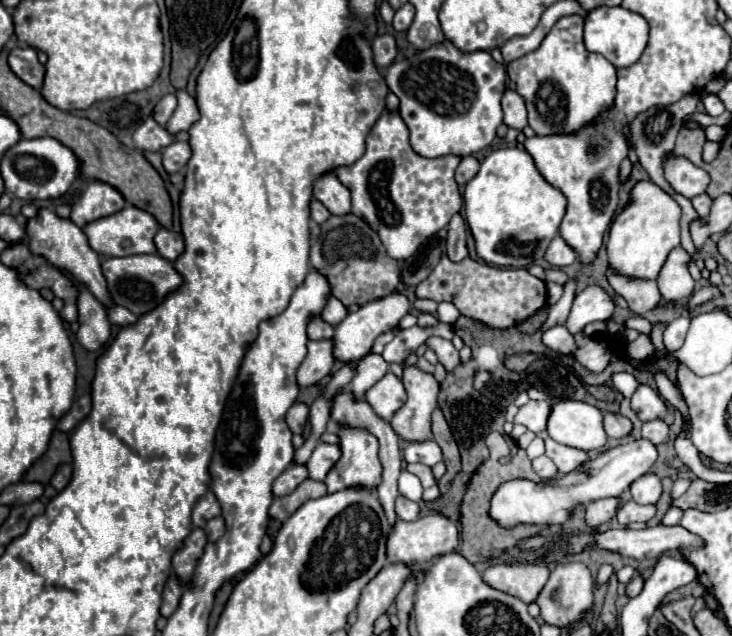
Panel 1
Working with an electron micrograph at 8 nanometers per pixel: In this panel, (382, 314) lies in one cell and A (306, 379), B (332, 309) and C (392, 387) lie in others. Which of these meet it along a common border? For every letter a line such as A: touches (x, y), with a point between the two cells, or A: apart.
A: touches (331, 350)
B: touches (341, 320)
C: apart

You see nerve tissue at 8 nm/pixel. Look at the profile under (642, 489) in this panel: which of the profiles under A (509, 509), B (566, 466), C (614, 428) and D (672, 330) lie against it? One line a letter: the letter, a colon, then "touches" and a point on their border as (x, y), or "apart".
A: touches (636, 479)
B: apart
C: apart
D: apart

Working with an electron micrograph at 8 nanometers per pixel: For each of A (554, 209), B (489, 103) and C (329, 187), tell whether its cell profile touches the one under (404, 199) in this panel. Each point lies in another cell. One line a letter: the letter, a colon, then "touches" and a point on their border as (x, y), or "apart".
A: touches (462, 200)
B: touches (413, 148)
C: touches (347, 189)

